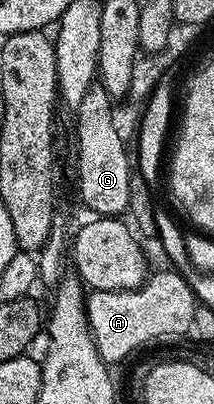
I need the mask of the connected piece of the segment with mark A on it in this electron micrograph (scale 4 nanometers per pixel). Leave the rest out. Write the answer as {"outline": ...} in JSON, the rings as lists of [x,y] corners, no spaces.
{"outline":[[[176,270],[153,271],[148,279],[139,288],[130,290],[95,290],[89,291],[86,296],[88,306],[88,325],[94,338],[94,346],[105,364],[115,366],[119,360],[127,358],[131,352],[152,344],[155,340],[164,340],[167,336],[183,337],[190,330],[190,322],[194,322],[194,310],[197,306],[195,293],[187,279]]]}

